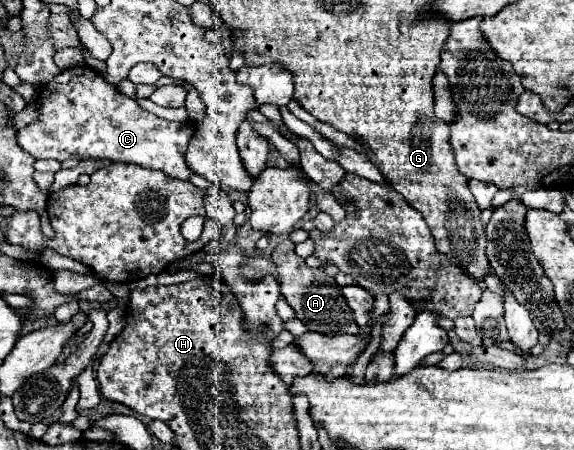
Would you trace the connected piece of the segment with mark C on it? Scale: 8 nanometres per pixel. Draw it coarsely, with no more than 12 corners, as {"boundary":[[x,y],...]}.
{"boundary":[[88,66],[18,130],[36,160],[108,158],[188,180],[194,124],[162,120]]}

